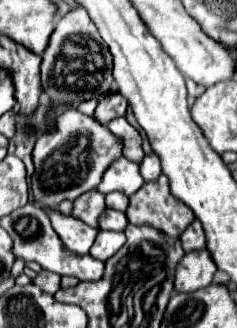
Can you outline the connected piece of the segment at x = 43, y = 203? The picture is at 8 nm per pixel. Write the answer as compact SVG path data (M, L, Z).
M67 108L57 118L55 130L39 136L33 148L35 174L31 176L31 182L35 204L39 204L43 210L57 208L61 200L75 200L83 192L97 188L103 172L113 160L121 156L121 148L123 140L115 136L107 126L103 126L95 116Z

